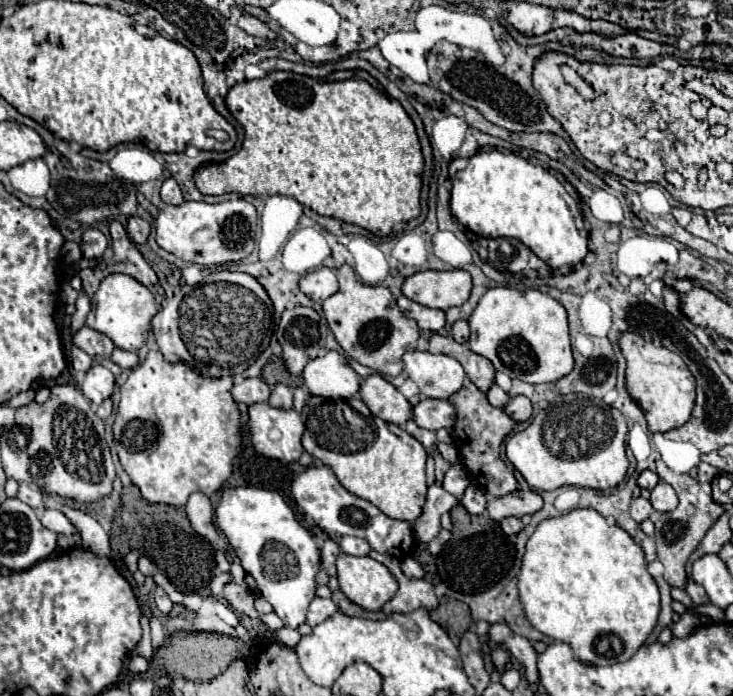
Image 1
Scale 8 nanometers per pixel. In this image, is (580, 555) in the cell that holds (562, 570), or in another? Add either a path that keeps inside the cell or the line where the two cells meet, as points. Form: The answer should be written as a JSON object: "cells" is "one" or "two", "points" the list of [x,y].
{"cells":"one","points":[[571,563]]}

